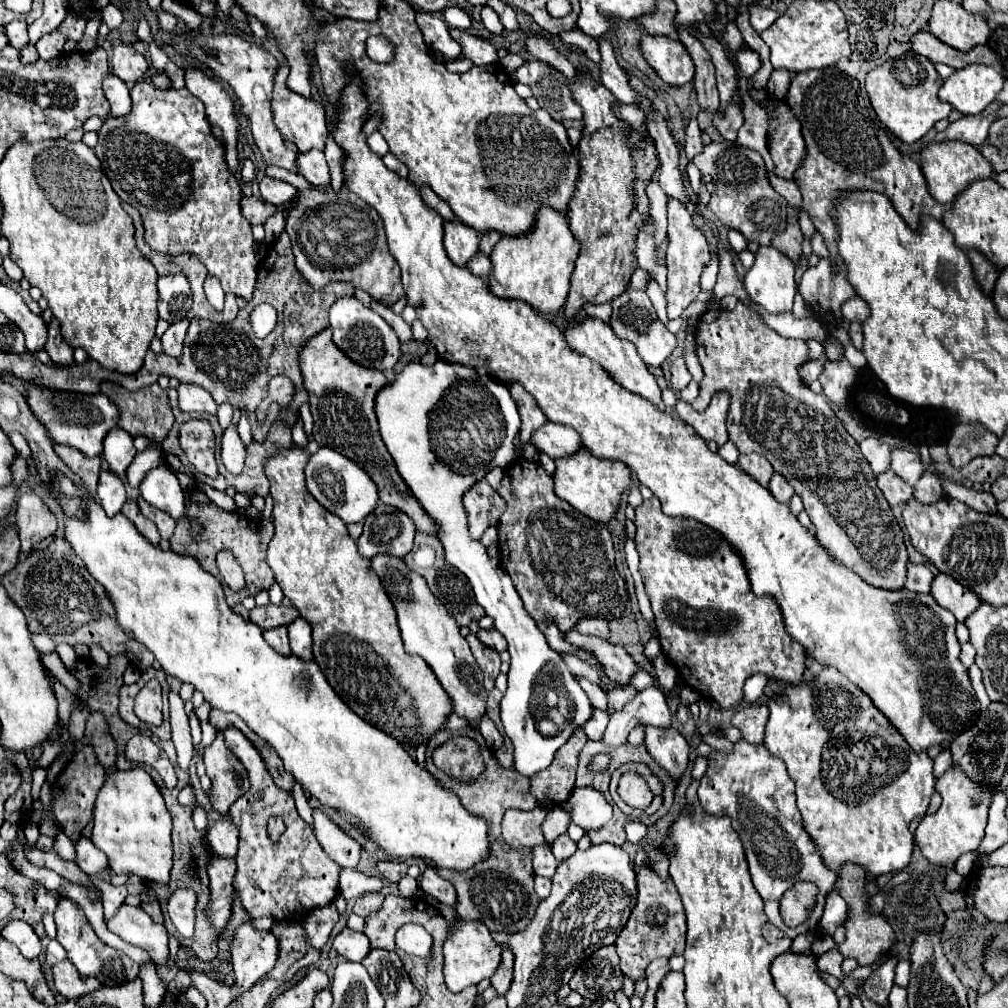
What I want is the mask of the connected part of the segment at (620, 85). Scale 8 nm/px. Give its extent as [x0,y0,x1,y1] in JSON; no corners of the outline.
[598,37,642,105]

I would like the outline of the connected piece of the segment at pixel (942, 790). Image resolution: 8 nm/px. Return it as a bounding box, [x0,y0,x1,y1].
[914,767,992,891]

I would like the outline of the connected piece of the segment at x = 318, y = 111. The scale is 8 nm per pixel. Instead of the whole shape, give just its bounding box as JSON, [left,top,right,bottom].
[272,65,330,153]

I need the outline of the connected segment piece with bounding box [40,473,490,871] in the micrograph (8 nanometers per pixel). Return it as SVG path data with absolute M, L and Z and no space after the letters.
M56 473L50 485L44 481L40 481L40 485L52 499L66 497L84 501L84 511L78 517L62 513L64 539L84 561L88 573L106 589L116 609L118 625L150 649L168 675L182 683L192 683L214 709L238 713L256 735L276 749L284 769L294 775L304 791L316 797L322 805L356 817L360 833L390 857L414 857L432 867L436 865L454 871L468 871L490 859L486 821L468 813L458 795L442 787L430 771L422 769L394 737L358 717L336 695L314 661L302 661L296 655L284 657L272 651L262 637L262 629L226 605L220 581L204 571L194 557L162 551L160 547L150 545L122 513L108 517L98 501L74 481L66 479L64 473Z

